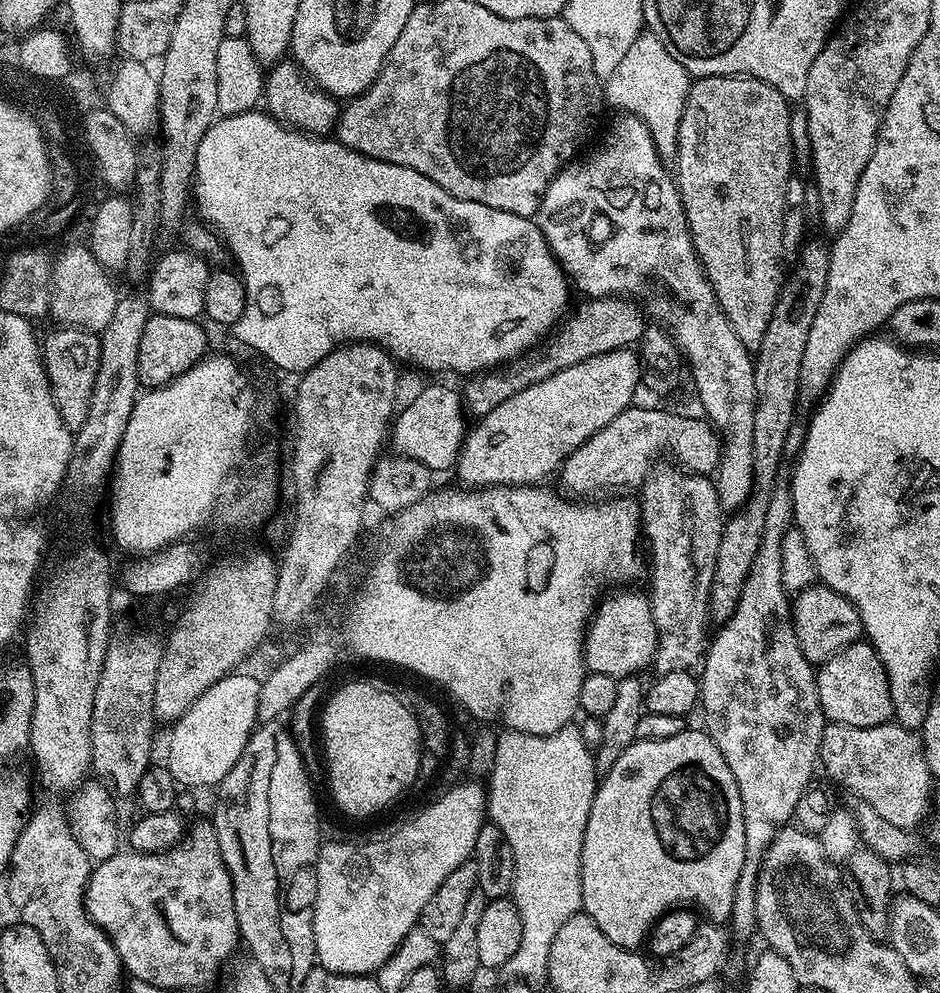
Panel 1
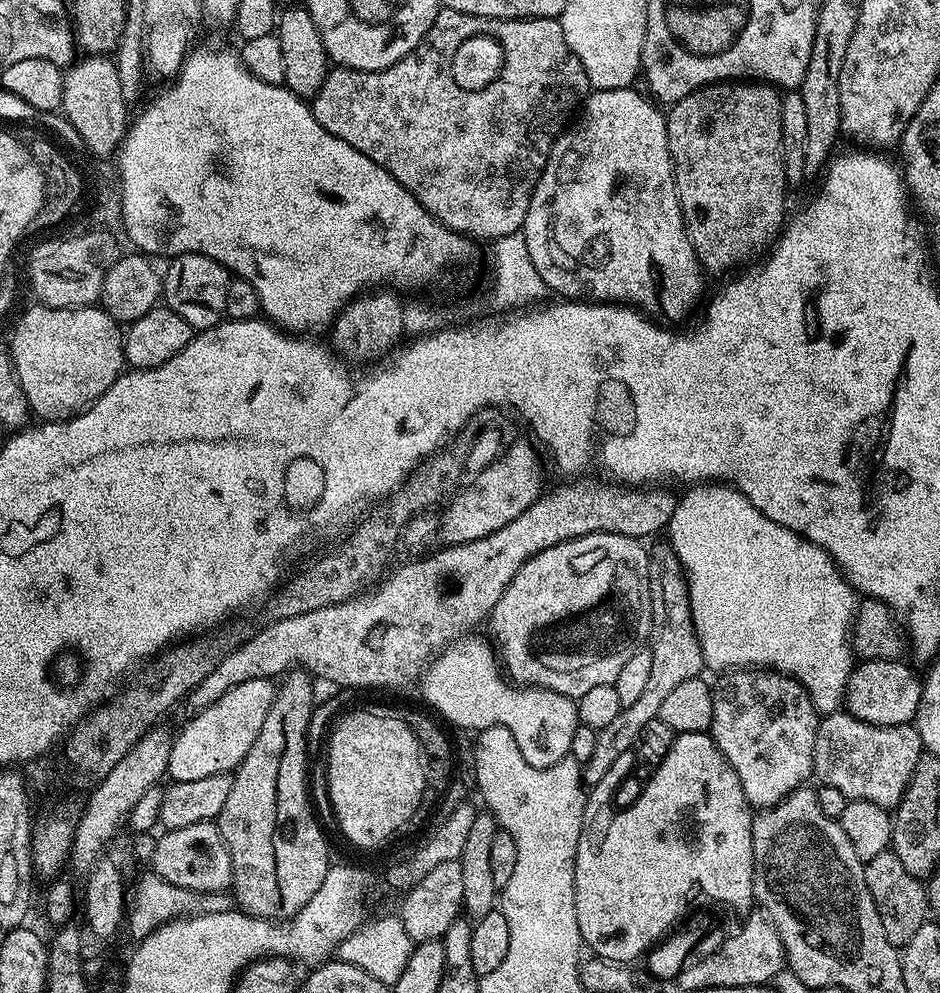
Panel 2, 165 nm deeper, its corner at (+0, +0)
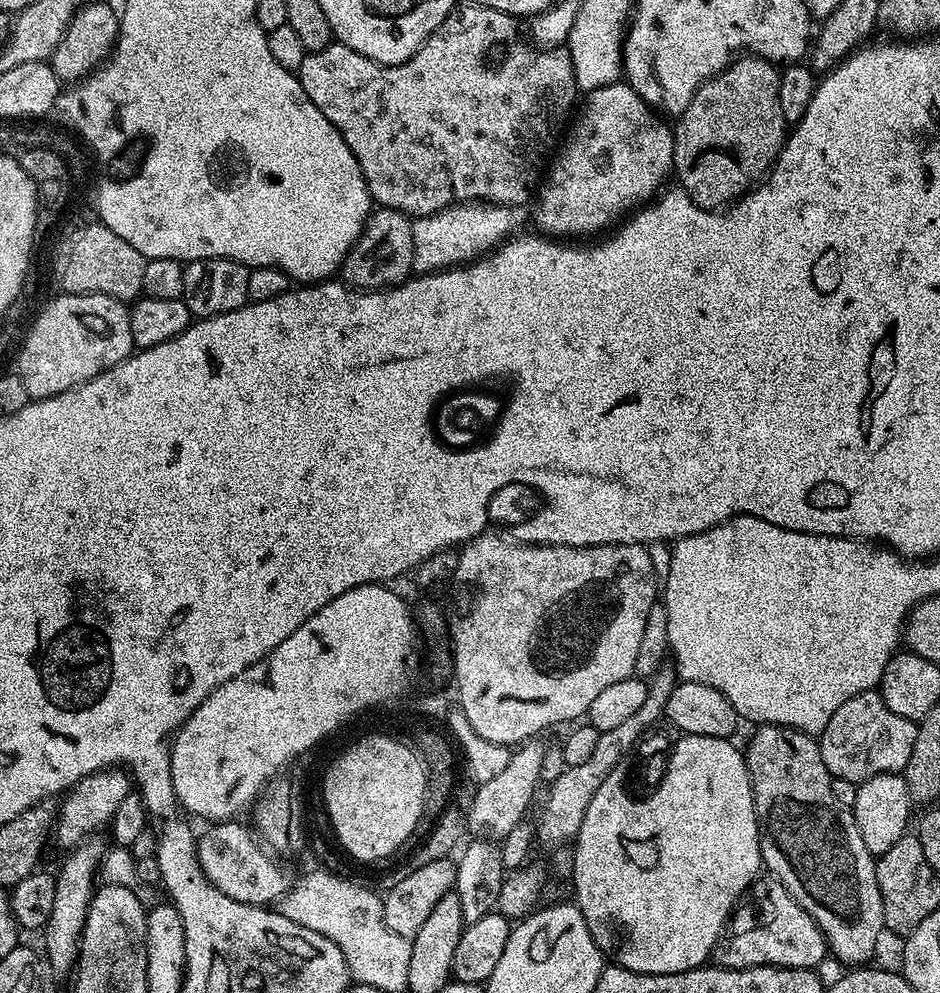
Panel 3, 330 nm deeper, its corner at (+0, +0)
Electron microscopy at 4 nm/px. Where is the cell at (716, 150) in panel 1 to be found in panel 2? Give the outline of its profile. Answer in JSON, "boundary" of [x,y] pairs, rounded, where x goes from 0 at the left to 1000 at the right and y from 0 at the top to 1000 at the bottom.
{"boundary":[[[763,83],[750,85],[748,89],[739,89],[733,97],[719,102],[718,105],[710,110],[711,146],[715,156],[715,170],[719,176],[719,194],[723,200],[723,209],[728,213],[728,228],[732,231],[732,238],[736,242],[741,260],[744,260],[746,267],[754,275],[756,275],[755,273],[770,274],[773,270],[784,269],[783,271],[786,271],[788,268],[803,263],[805,259],[816,255],[819,248],[826,245],[826,240],[830,237],[836,225],[834,196],[840,192],[840,186],[836,179],[836,171],[834,170],[830,98],[831,94],[822,86],[812,83]]]}

